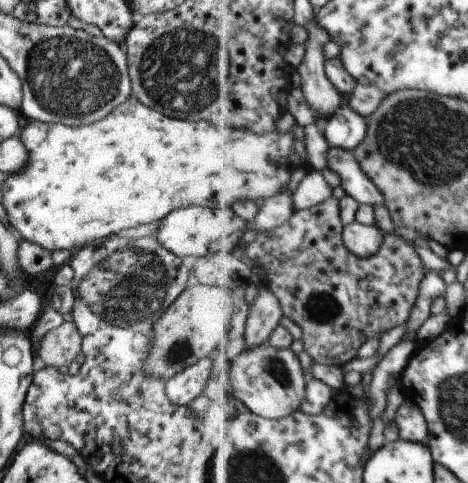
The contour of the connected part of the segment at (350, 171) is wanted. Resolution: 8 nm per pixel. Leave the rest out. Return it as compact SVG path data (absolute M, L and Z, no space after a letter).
M337 147L330 148L328 167L343 177L342 187L359 203L373 205L373 207L387 205L383 191L377 187L371 176L367 175L354 151L337 149Z

